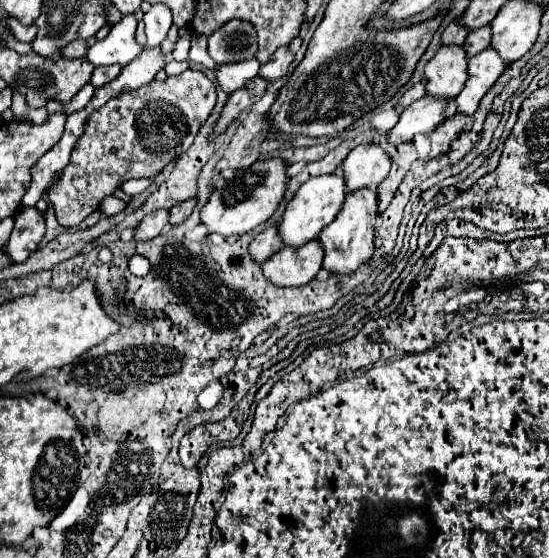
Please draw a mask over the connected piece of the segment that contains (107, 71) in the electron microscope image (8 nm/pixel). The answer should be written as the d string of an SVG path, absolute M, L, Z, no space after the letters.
M110 65L110 67L96 67L96 69L94 69L94 73L92 73L92 79L90 79L90 83L92 83L94 87L106 85L106 83L110 83L112 79L116 79L116 77L120 75L120 71L122 71L122 67L120 67L120 65Z

